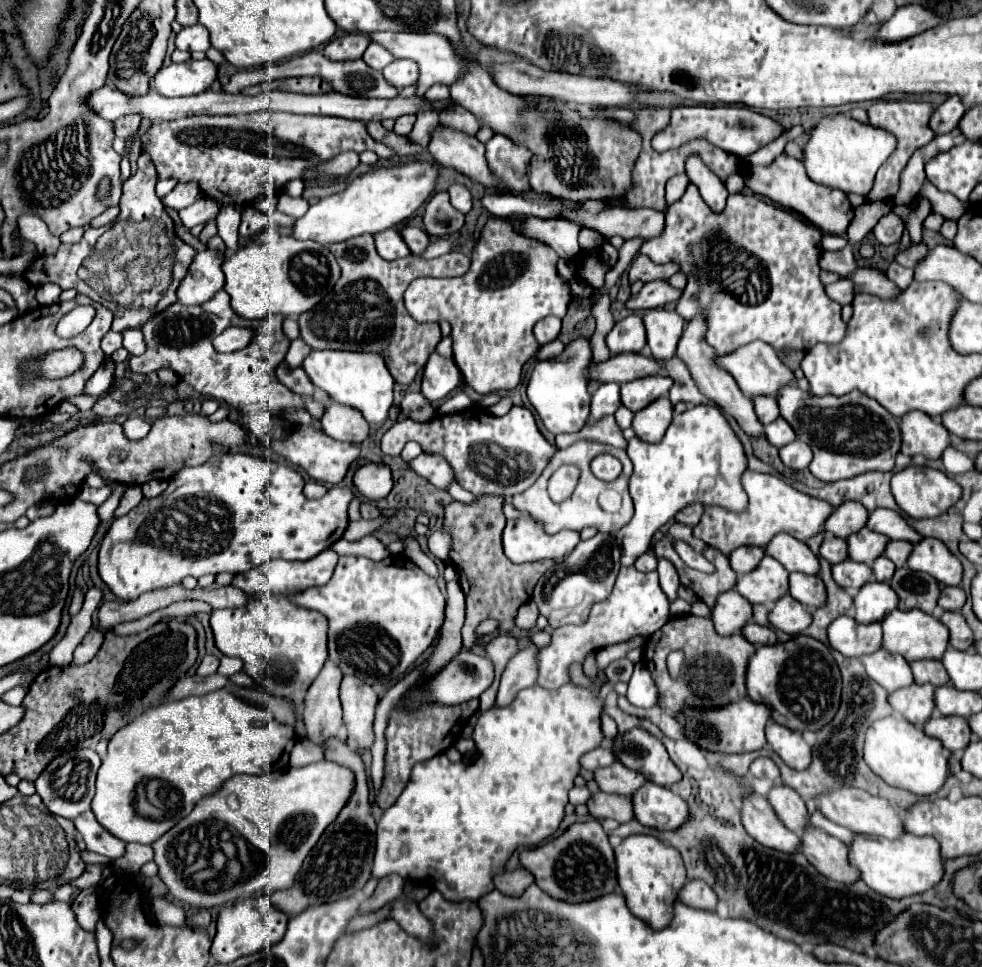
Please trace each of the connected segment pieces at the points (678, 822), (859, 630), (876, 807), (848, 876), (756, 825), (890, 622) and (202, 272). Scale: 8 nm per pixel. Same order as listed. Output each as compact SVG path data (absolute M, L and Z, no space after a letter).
M648 782L632 796L632 802L636 820L648 828L678 830L688 822L688 804L670 788Z
M850 616L836 618L828 628L830 646L850 658L860 658L882 648L880 622L858 624Z
M842 788L842 790L832 790L828 792L826 796L820 796L818 798L818 808L822 810L822 814L856 832L856 834L866 834L866 836L882 836L882 838L888 838L888 840L896 840L900 836L906 834L904 830L904 820L898 812L896 806L892 806L888 800L884 798L876 798L876 796L870 796L868 792L864 790L858 790L858 788Z
M814 826L802 830L802 854L828 880L838 880L840 884L860 880L860 872L848 860L848 846Z
M752 794L742 800L742 824L746 832L766 848L774 848L784 854L796 854L800 850L800 836L790 832L776 816L768 800Z
M894 610L892 614L888 614L882 620L882 628L884 628L884 648L888 652L904 656L908 662L940 660L944 656L944 652L948 648L948 640L950 640L948 628L932 614L926 614L920 610L908 610L908 612Z
M198 252L188 268L188 276L178 288L178 300L186 306L200 306L224 288L224 272L220 268L222 252Z

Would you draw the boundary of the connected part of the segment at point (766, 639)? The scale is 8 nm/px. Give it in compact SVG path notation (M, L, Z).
M750 622L744 630L742 630L742 634L744 634L744 638L748 640L748 642L752 642L754 646L764 646L764 644L776 644L778 642L778 638L776 638L776 634L774 634L774 630L772 628L766 628L766 626L758 626L758 624L754 624L754 622Z

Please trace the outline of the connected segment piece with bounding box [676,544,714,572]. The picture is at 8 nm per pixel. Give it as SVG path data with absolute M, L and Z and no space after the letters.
M676 544L676 552L680 554L680 558L684 560L686 566L700 570L700 572L714 572L714 566L704 556L692 552L692 548L688 548L688 544Z

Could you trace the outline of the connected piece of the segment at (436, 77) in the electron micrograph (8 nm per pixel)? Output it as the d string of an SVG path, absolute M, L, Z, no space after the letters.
M372 32L370 40L376 44L382 44L394 58L410 58L420 66L420 78L418 78L418 94L424 96L424 92L436 84L452 84L460 78L464 72L464 60L456 54L456 50L450 46L450 42L440 34L424 34L424 32Z

